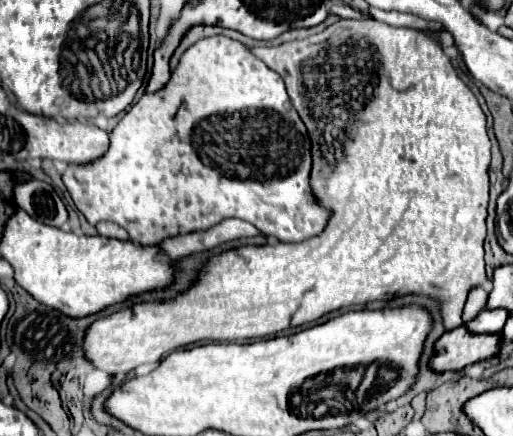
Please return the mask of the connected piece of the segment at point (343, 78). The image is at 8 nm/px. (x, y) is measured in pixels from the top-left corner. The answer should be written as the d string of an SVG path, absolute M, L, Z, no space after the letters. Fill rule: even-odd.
M339 20L331 26L327 26L321 34L309 36L301 42L285 42L279 46L261 46L253 48L253 54L261 58L271 70L275 70L285 86L287 94L297 108L301 120L305 122L313 148L313 170L311 170L311 190L317 196L317 200L327 206L333 216L327 224L327 228L307 242L299 244L267 244L267 246L243 246L235 250L227 250L215 258L211 258L195 286L191 286L183 296L171 300L171 302L147 302L147 304L135 304L129 310L119 310L111 316L99 318L93 322L85 334L85 356L95 364L95 368L117 376L117 374L129 374L141 364L157 364L163 356L169 352L195 344L201 340L211 342L233 342L233 340L249 340L249 338L265 338L273 336L281 330L301 326L303 322L313 322L321 318L325 312L333 312L345 306L355 304L369 304L373 300L389 300L391 296L403 296L403 294L427 294L433 298L439 298L443 302L443 322L445 326L457 328L463 324L461 314L467 300L467 294L471 286L479 286L487 280L485 276L485 262L483 262L483 240L487 234L485 218L487 218L487 204L489 204L489 164L491 164L491 140L485 130L485 114L479 108L479 102L475 94L461 82L455 68L451 66L449 58L445 56L441 42L435 36L427 36L423 30L415 28L395 28L383 22L375 20Z

